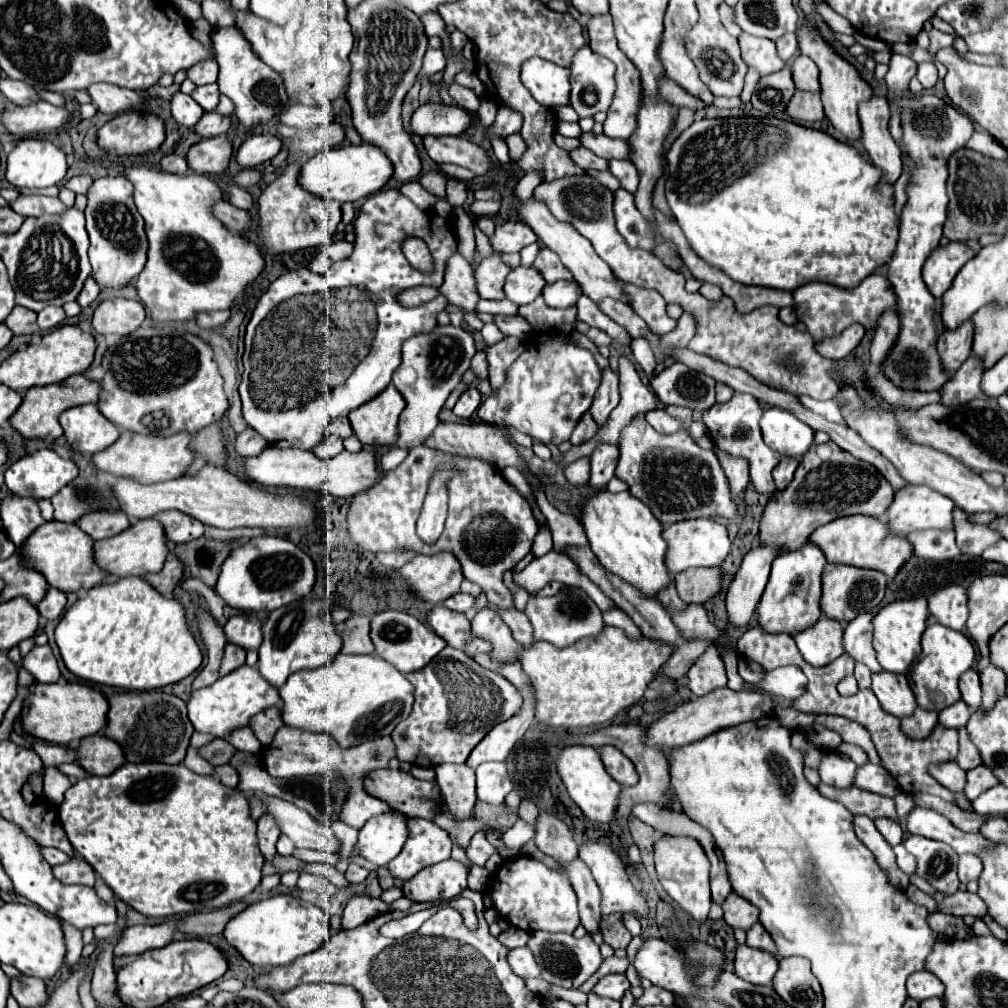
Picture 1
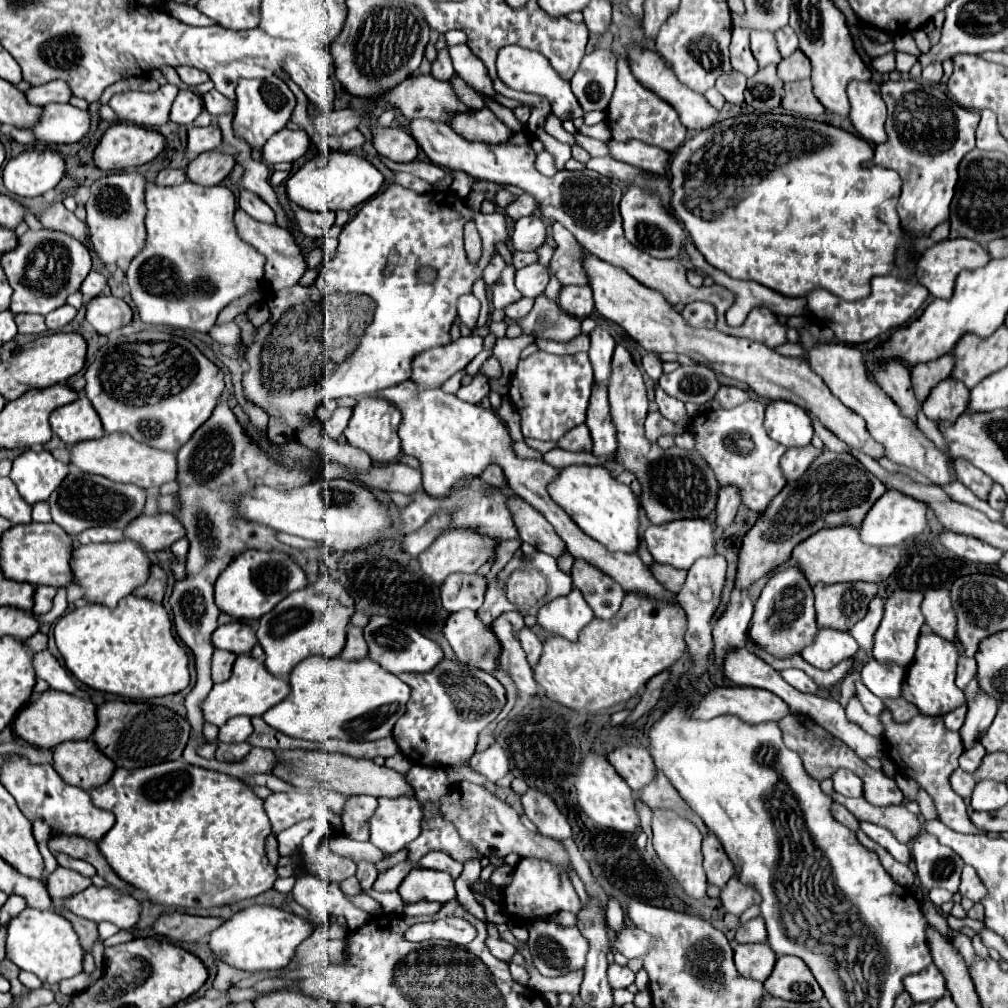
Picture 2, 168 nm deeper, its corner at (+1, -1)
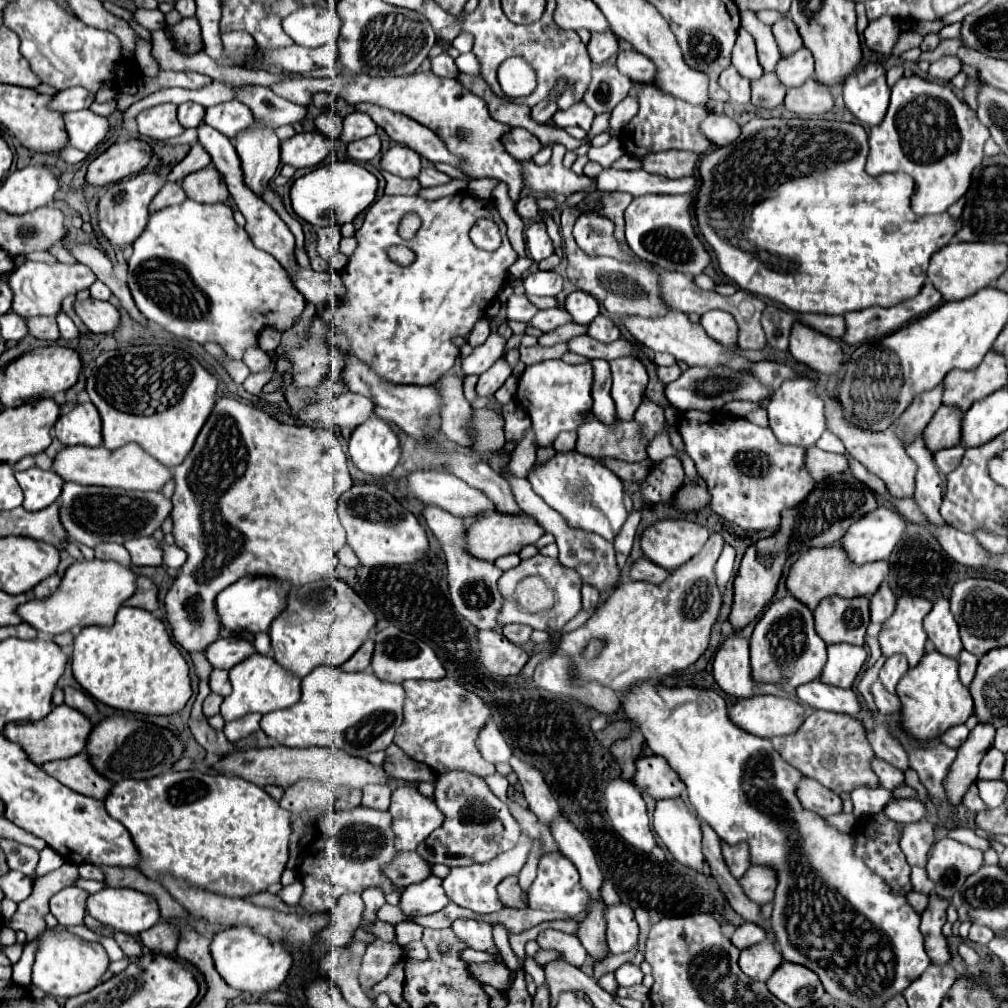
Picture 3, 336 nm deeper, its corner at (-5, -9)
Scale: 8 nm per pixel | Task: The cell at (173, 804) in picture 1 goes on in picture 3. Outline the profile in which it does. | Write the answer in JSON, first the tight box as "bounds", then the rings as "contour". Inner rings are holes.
{"bounds":[105,770,291,898],"contour":[[[185,770],[149,780],[123,780],[111,788],[105,808],[129,830],[147,878],[169,872],[193,886],[245,898],[279,882],[289,860],[291,814],[263,788],[239,776]]]}

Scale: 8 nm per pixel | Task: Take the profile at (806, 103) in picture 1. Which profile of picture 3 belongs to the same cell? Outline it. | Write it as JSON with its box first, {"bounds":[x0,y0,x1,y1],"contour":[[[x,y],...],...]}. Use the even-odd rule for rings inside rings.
{"bounds":[785,78,833,118],"contour":[[[809,78],[803,86],[787,90],[785,108],[801,118],[819,116],[833,108],[833,96],[827,86]]]}

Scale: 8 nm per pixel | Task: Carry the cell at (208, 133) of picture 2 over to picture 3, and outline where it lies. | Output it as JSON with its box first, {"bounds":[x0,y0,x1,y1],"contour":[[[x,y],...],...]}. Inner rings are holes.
{"bounds":[167,144,211,182],"contour":[[[195,144],[195,146],[191,148],[191,152],[167,174],[167,180],[169,180],[169,182],[181,182],[187,174],[197,172],[197,170],[209,166],[209,164],[211,164],[211,156],[203,150],[201,144]]]}

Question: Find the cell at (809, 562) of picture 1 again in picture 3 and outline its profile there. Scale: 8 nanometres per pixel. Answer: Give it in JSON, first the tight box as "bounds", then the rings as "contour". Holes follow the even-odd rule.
{"bounds":[751,594,827,694],"contour":[[[789,594],[773,602],[757,622],[751,636],[753,682],[775,682],[775,686],[783,686],[787,694],[795,694],[801,684],[813,682],[821,676],[825,662],[827,644],[817,636],[813,628],[813,612]]]}

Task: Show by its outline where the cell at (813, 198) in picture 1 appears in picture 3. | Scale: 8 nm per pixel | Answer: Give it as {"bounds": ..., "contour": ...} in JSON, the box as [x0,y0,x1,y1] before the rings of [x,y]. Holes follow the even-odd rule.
{"bounds":[695,118,959,314],"contour":[[[755,118],[743,126],[741,136],[737,138],[735,144],[703,154],[699,164],[701,186],[699,186],[695,212],[697,212],[701,234],[705,236],[705,240],[711,244],[711,248],[717,254],[721,272],[729,276],[741,290],[747,290],[757,296],[767,296],[787,306],[789,310],[801,312],[801,314],[847,314],[847,312],[857,312],[869,306],[893,306],[893,304],[899,304],[903,298],[915,296],[927,278],[929,258],[953,240],[953,236],[959,232],[959,226],[957,226],[959,220],[949,214],[931,214],[931,216],[915,214],[911,210],[913,178],[903,172],[881,174],[877,178],[869,176],[865,172],[867,154],[869,154],[869,142],[867,142],[867,132],[863,126],[837,122],[837,120],[803,120],[803,118],[793,118],[793,120]]]}

